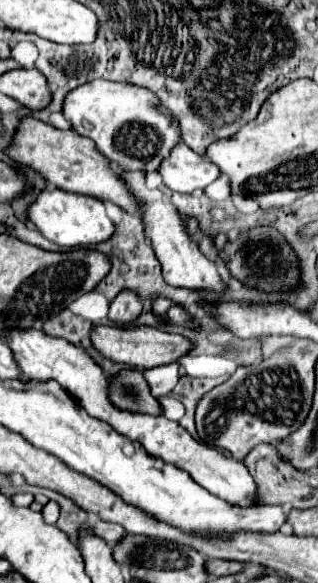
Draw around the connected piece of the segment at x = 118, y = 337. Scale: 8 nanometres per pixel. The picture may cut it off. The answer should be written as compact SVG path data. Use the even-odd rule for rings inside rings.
M95 327L91 331L91 343L97 351L101 351L107 359L115 363L127 363L141 369L151 369L157 365L167 365L179 361L183 355L191 351L189 339L173 333L163 333L153 327L135 327L135 329L123 329L123 327Z

